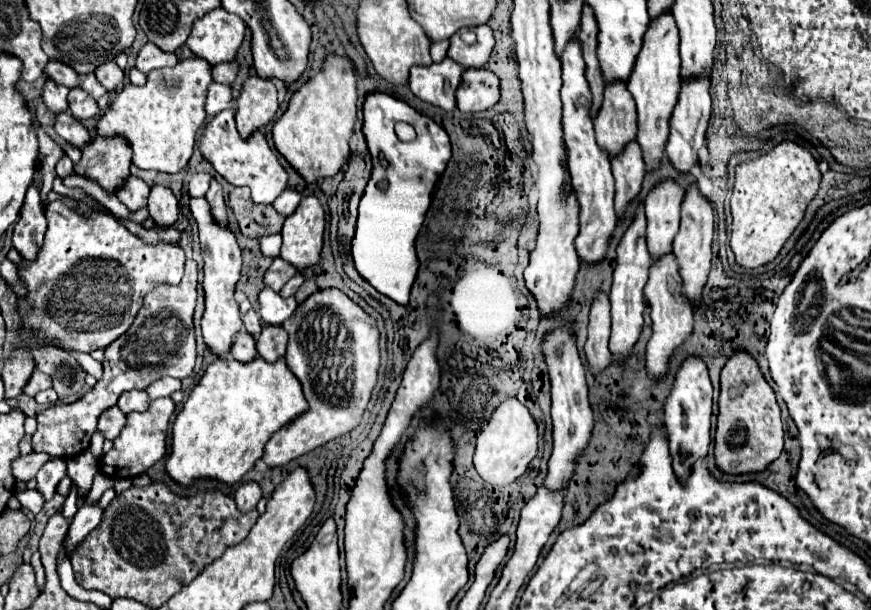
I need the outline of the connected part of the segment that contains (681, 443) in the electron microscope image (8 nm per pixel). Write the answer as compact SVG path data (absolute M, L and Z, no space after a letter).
M687 356L683 360L683 364L679 366L675 380L673 380L673 388L671 394L667 398L665 404L665 426L669 432L669 446L671 446L671 454L673 454L673 468L677 472L679 480L685 480L691 464L699 458L707 456L709 450L709 428L711 428L711 394L713 394L713 386L709 380L709 372L707 372L707 364L693 356Z

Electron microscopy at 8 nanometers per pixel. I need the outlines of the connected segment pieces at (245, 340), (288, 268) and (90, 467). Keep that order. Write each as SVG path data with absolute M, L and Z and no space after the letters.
M241 330L237 336L235 336L235 342L233 342L233 348L231 348L231 356L239 362L249 362L257 356L257 350L255 350L255 338L247 332L247 330Z
M273 258L273 264L265 272L265 284L279 292L293 274L297 274L297 270L289 262L285 262L283 258Z
M85 450L85 452L81 452L81 454L73 456L73 458L67 458L67 474L77 484L79 496L89 492L93 476L97 474L97 470L99 470L97 460L89 450Z

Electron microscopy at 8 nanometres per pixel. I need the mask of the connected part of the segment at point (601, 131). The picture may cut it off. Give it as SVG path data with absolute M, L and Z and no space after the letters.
M613 80L605 86L601 110L595 116L597 144L617 156L623 146L637 134L637 112L635 100L627 88L627 82Z

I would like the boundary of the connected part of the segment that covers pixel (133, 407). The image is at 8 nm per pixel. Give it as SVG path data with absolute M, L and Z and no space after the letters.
M129 390L129 392L123 392L119 396L119 402L117 406L129 414L129 412L145 412L149 408L149 396L147 392L139 392L139 390Z

